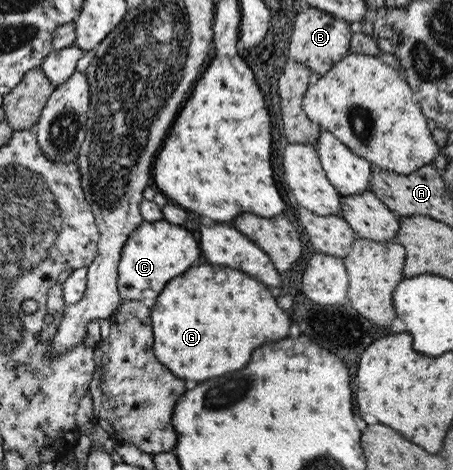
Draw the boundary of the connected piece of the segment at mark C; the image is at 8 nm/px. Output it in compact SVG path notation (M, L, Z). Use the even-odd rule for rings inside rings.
M164 220L152 224L142 222L128 235L121 248L116 281L120 300L154 302L164 284L190 268L196 258L200 258L200 250L190 232Z

